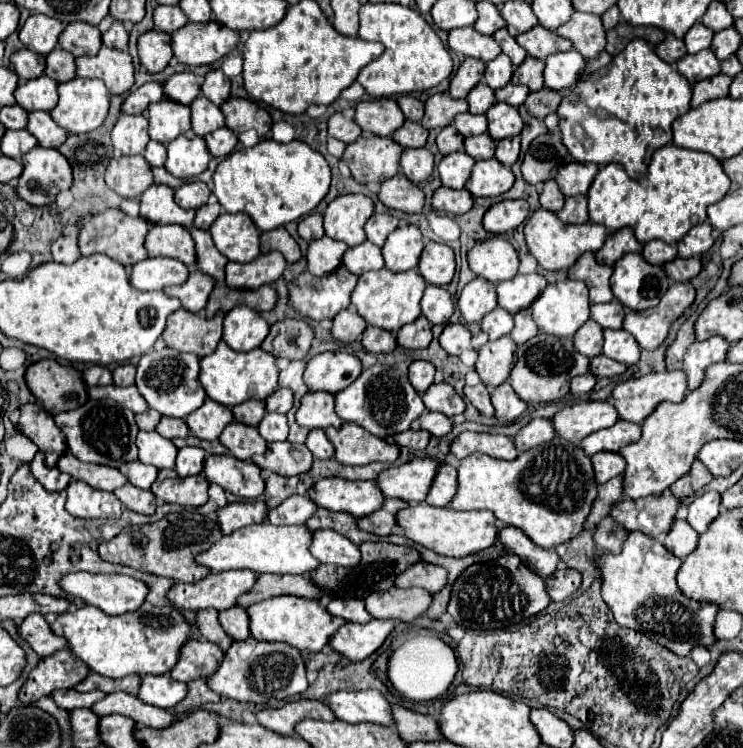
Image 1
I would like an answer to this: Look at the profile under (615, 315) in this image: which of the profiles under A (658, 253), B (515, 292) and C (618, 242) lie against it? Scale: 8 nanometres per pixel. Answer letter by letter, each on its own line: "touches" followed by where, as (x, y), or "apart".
A: apart
B: apart
C: apart

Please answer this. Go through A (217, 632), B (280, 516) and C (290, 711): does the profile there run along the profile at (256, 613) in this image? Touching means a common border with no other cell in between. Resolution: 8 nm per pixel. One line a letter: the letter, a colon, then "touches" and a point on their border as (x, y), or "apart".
A: apart
B: apart
C: apart

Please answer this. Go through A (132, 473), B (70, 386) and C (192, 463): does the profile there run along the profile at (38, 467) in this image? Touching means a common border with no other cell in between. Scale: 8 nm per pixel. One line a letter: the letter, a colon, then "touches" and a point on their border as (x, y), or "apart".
A: apart
B: apart
C: apart

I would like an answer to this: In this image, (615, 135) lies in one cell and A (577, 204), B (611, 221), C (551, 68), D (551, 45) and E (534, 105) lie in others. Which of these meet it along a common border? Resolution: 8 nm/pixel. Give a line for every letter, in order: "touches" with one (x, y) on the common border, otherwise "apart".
A: apart
B: touches (647, 166)
C: touches (573, 84)
D: apart
E: touches (559, 102)

